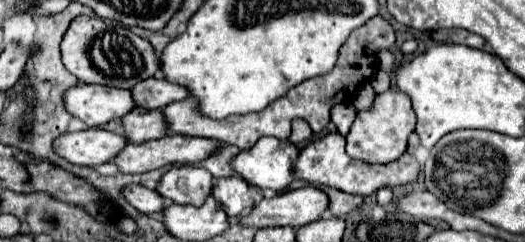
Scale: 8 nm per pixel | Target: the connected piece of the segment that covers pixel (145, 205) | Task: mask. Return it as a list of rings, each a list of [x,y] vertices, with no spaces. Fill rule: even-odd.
[[[127,185],[123,189],[123,195],[141,213],[151,215],[151,213],[161,213],[165,209],[165,199],[157,191],[151,191],[143,185]]]

